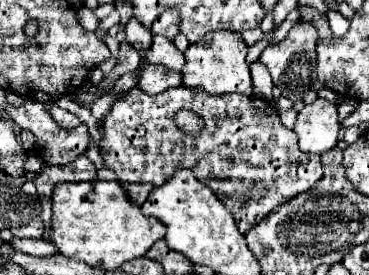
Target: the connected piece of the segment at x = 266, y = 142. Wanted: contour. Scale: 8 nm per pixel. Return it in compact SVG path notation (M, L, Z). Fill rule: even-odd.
M131 89L129 93L125 93L121 99L113 103L111 113L105 117L101 157L105 165L117 173L121 181L129 181L129 183L163 185L171 175L175 175L175 171L191 169L229 207L229 211L237 221L239 231L247 233L261 219L265 219L273 209L293 199L295 195L311 189L321 179L323 167L319 155L307 155L299 151L295 131L283 127L277 109L271 107L267 101L259 97L239 95L237 107L239 107L239 117L213 117L213 119L207 117L203 131L197 137L193 137L183 131L177 131L177 125L173 121L173 101L171 101L171 109L165 107L159 109L155 107L155 97L147 99L145 93Z

